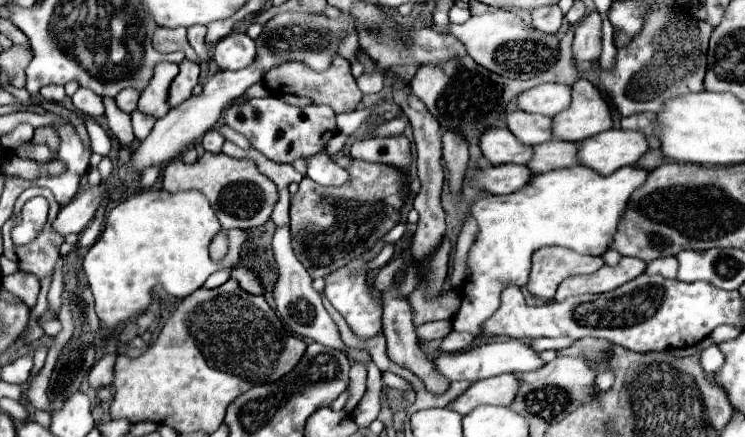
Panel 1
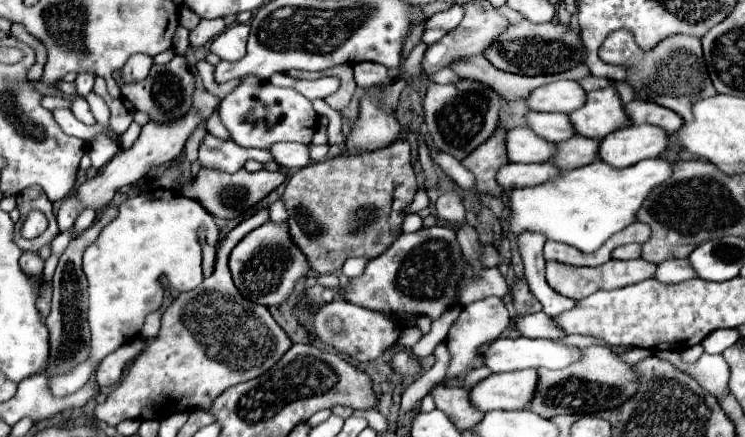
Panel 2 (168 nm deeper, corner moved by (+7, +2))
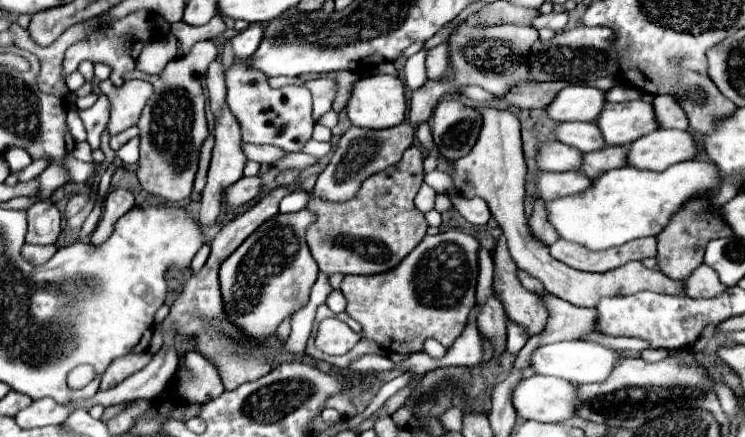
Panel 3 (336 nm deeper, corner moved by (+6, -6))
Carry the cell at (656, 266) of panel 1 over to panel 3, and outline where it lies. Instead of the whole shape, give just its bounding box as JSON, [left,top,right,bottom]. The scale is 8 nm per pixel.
[684,265,728,299]

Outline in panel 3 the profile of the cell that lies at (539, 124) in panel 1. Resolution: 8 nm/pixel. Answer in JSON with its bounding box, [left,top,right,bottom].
[556,123,606,153]

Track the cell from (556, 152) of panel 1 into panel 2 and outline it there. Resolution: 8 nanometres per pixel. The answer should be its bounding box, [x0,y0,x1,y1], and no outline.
[551,135,599,171]

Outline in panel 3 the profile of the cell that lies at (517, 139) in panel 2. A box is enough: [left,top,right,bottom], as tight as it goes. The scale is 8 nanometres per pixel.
[536,141,584,171]

